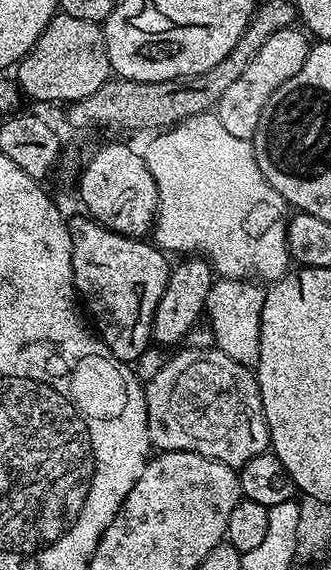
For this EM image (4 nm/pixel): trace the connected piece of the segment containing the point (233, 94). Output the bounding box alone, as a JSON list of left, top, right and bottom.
[217,25,312,141]

